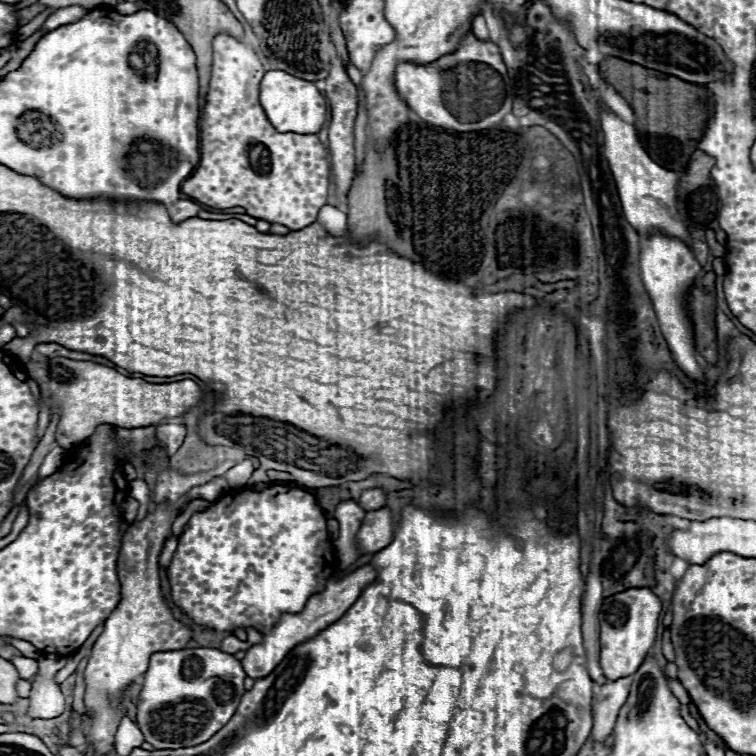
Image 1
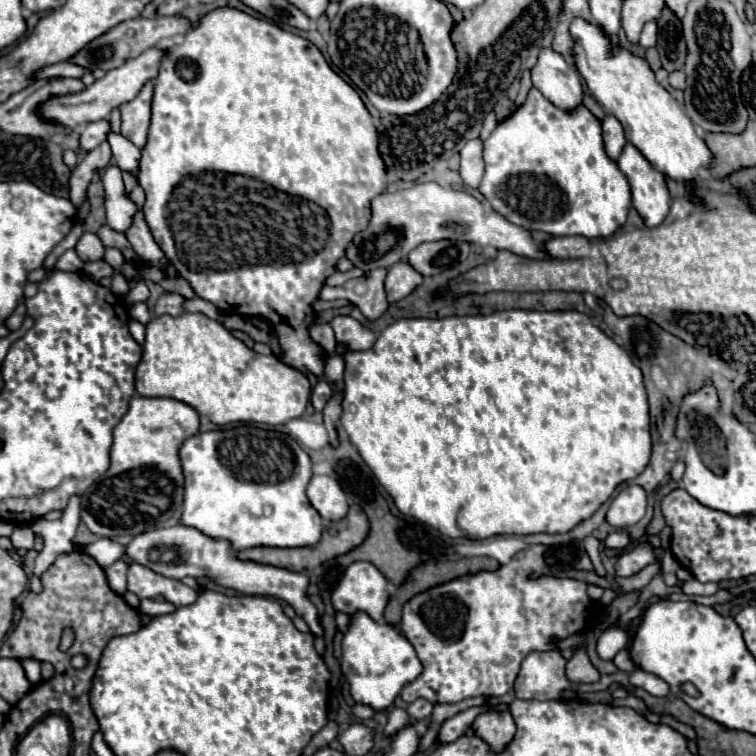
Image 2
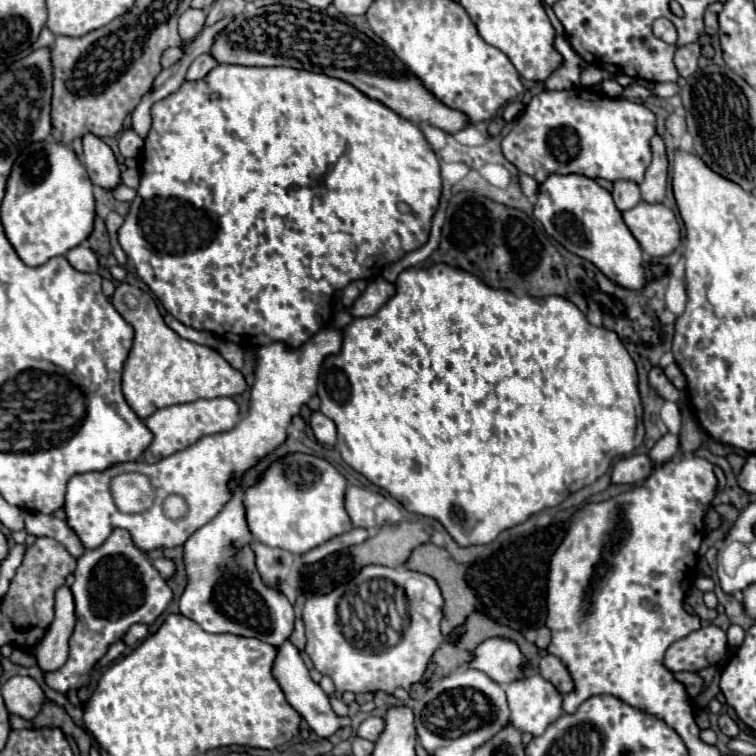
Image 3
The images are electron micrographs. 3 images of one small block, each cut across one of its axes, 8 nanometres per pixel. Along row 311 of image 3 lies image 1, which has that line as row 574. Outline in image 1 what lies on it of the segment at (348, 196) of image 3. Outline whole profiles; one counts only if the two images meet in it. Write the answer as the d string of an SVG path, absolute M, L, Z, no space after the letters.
M268 486L264 490L250 490L250 488L238 488L238 490L228 490L224 492L218 500L214 500L206 510L196 512L188 524L184 526L182 534L178 536L178 548L174 552L174 558L168 566L168 582L170 582L170 594L174 604L198 626L214 630L214 632L234 632L236 628L254 628L262 634L270 632L272 626L278 624L282 614L298 614L304 610L308 598L312 598L314 594L320 594L326 588L326 582L334 570L334 554L332 554L332 542L328 538L328 530L326 530L326 516L322 506L318 504L318 500L308 494L306 490L300 490L296 486Z

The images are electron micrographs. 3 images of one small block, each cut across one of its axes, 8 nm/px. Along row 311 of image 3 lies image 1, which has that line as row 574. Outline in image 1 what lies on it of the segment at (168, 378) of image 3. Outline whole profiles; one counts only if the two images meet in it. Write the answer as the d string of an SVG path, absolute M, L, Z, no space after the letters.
M160 504L148 510L148 516L130 526L122 536L122 548L118 554L118 580L120 580L120 602L104 622L104 630L98 636L84 678L86 696L84 704L92 712L90 722L90 744L96 754L108 754L114 748L114 734L124 710L112 710L108 696L120 696L138 676L148 670L148 660L154 652L182 650L192 638L192 630L186 628L172 616L172 610L162 598L158 580L158 554L168 536L172 536L172 520L180 514L182 504Z

